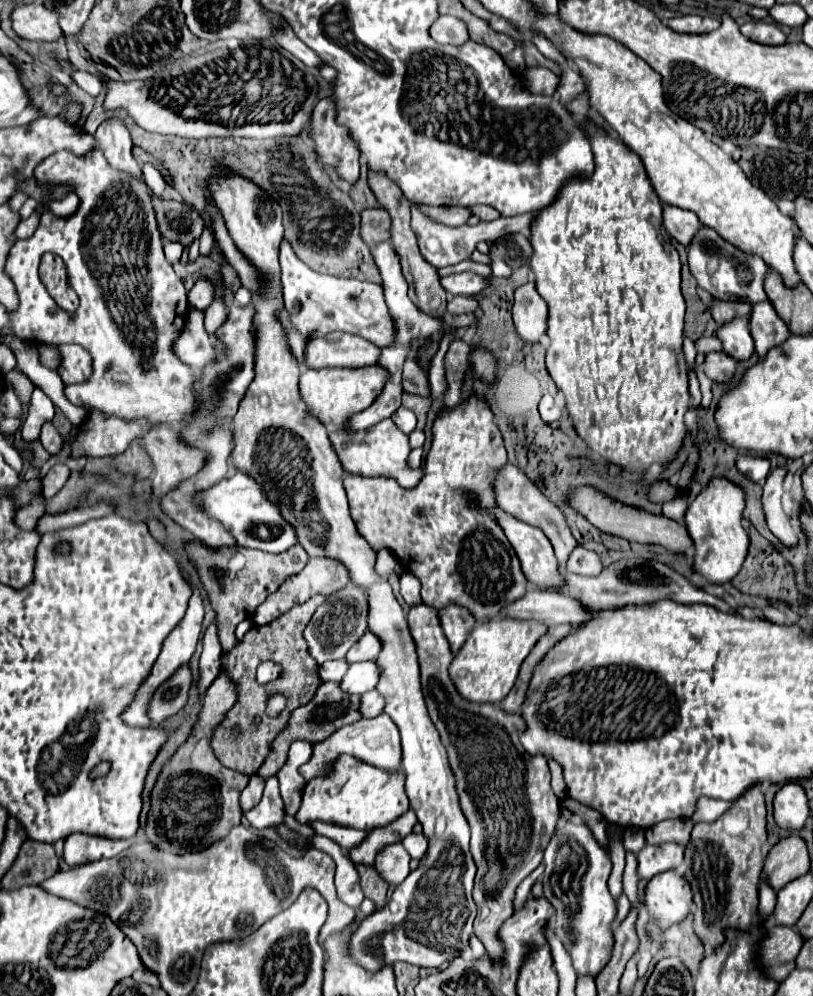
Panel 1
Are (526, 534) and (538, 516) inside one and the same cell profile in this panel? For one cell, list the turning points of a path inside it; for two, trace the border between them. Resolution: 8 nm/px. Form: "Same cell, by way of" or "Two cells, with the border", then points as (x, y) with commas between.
Two cells, with the border (497, 506), (516, 516), (520, 521), (541, 529), (554, 548), (561, 570)

